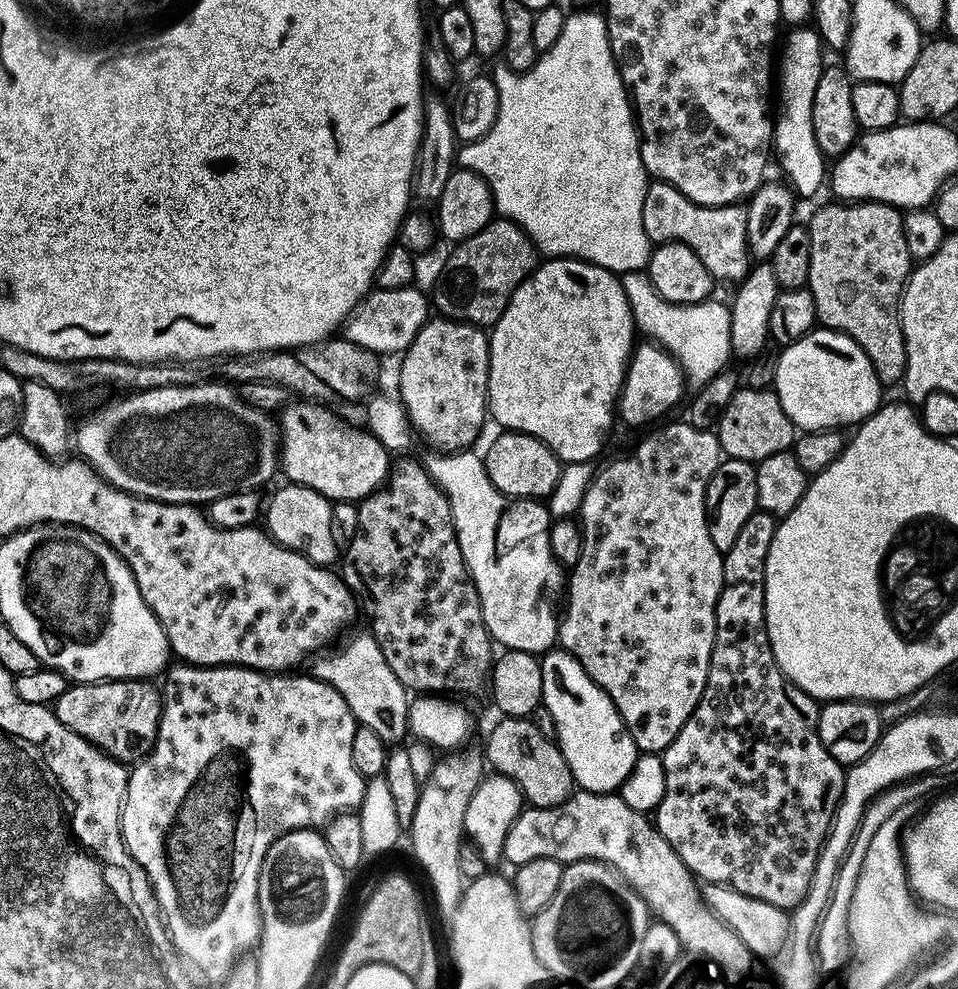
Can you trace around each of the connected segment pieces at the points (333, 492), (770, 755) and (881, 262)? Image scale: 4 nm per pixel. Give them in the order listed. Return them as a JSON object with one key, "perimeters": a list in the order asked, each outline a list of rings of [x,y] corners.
{"perimeters":[[[[292,402],[279,413],[278,428],[282,433],[280,463],[283,475],[284,472],[288,475],[286,480],[289,485],[308,487],[331,502],[363,502],[387,484],[394,467],[393,459],[379,438],[363,427],[351,428],[346,421],[339,420],[334,413],[327,412],[324,408],[327,407],[316,402]]],[[[757,511],[734,543],[734,548],[724,558],[724,593],[716,607],[716,641],[712,665],[708,675],[708,689],[704,692],[702,702],[694,710],[694,714],[686,722],[686,726],[674,738],[674,742],[663,752],[666,766],[666,798],[662,798],[660,807],[654,813],[654,823],[657,830],[670,842],[670,846],[682,858],[682,862],[692,871],[697,881],[705,885],[720,885],[732,888],[738,894],[748,895],[750,898],[760,899],[770,906],[785,910],[795,910],[807,898],[814,878],[815,868],[819,864],[820,853],[828,837],[832,834],[832,823],[836,820],[836,812],[844,800],[844,787],[848,781],[845,765],[839,764],[822,746],[820,737],[820,709],[821,705],[812,696],[807,696],[801,688],[788,679],[788,675],[778,666],[774,658],[772,643],[768,637],[768,623],[766,622],[766,562],[770,558],[770,546],[776,537],[778,527],[777,517],[769,516],[767,512]]],[[[831,202],[816,217],[812,224],[807,225],[810,234],[810,282],[807,291],[811,292],[816,303],[817,321],[829,332],[840,332],[843,336],[849,336],[857,346],[870,358],[874,370],[878,374],[881,385],[896,384],[903,385],[906,366],[908,365],[908,355],[906,354],[906,338],[902,330],[900,321],[900,303],[904,297],[904,288],[908,285],[908,279],[912,277],[914,271],[914,261],[910,254],[910,247],[907,245],[906,230],[904,229],[904,219],[901,209],[892,208],[889,204],[874,204],[871,202]]]]}

